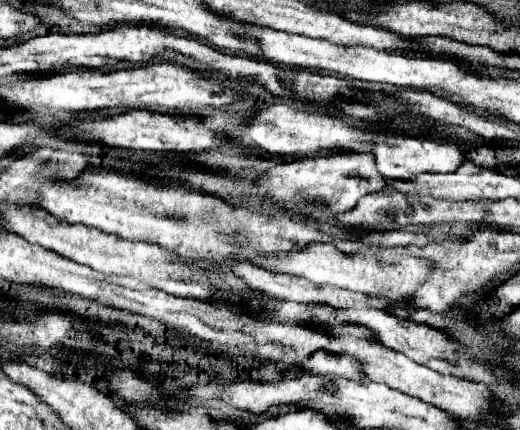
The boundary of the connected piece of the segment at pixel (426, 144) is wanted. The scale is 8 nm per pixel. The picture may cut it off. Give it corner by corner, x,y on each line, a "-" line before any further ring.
385,139
375,141
373,149
377,169
383,177
395,179
395,177
419,177
425,173
447,173
455,171
459,163
465,161
465,153
457,145
441,145
429,139

